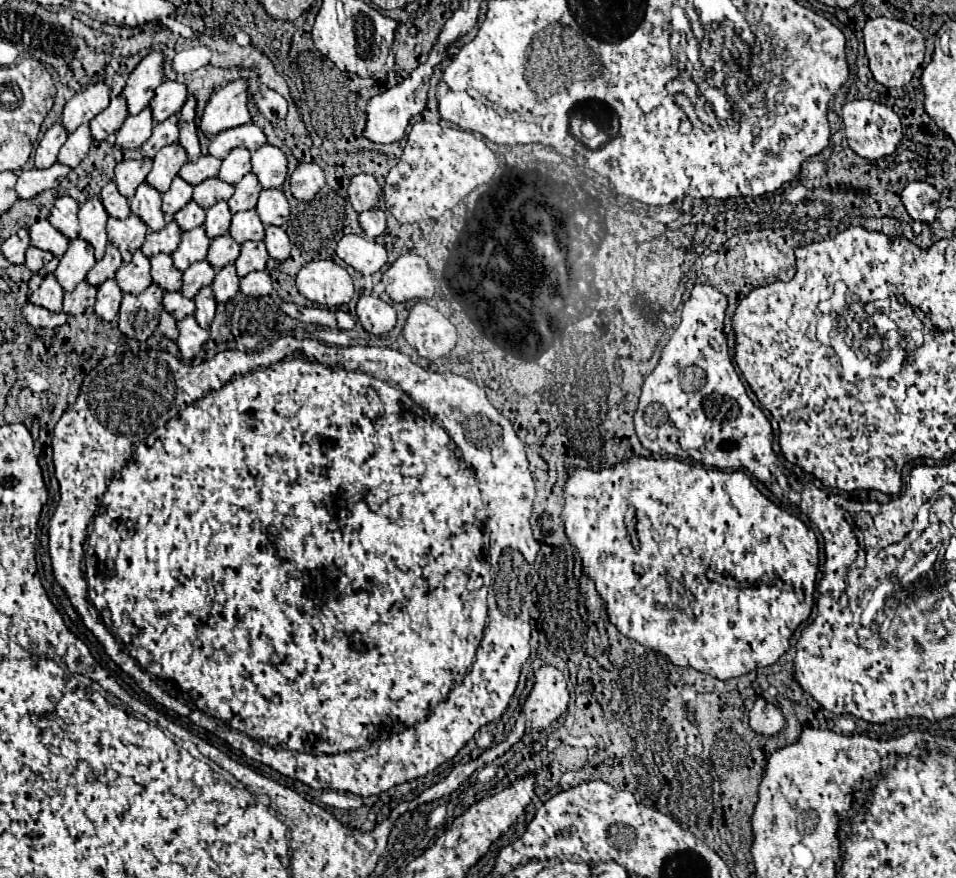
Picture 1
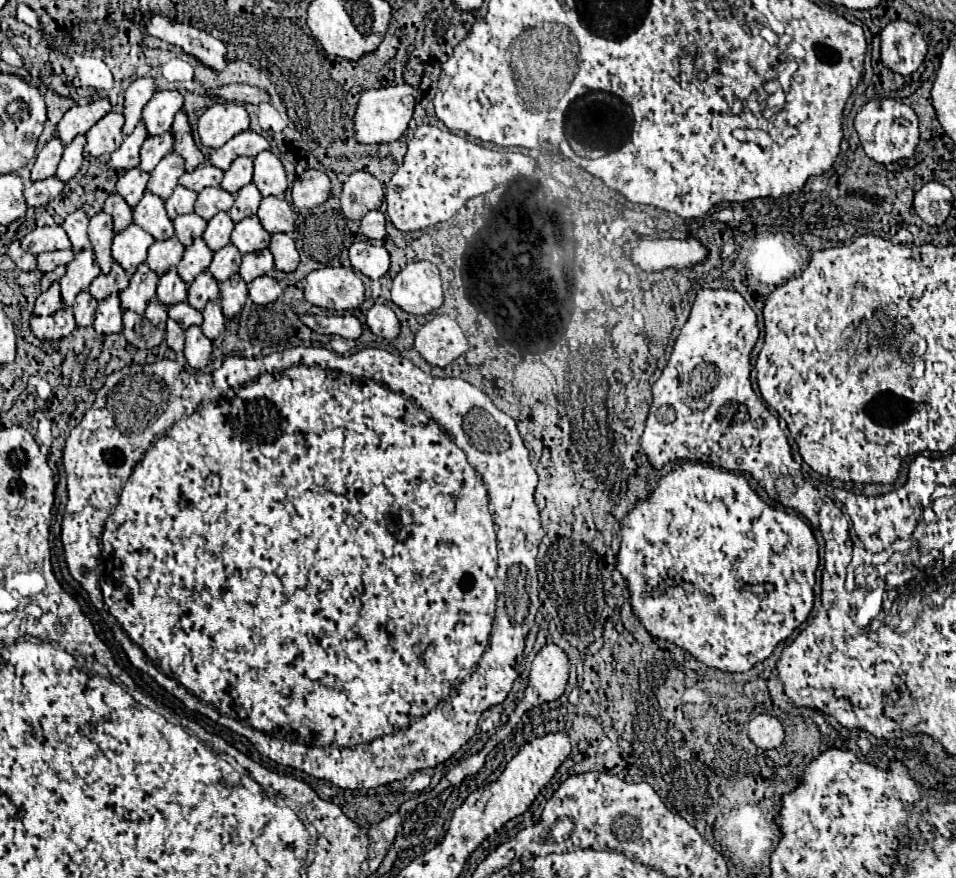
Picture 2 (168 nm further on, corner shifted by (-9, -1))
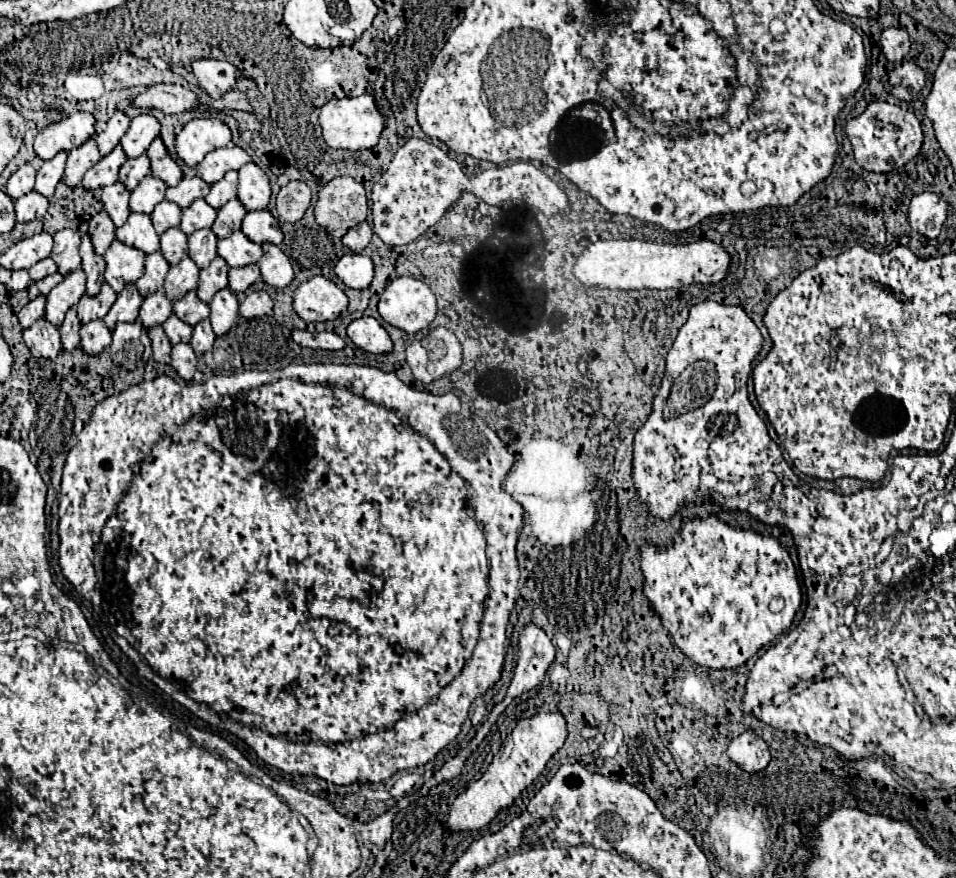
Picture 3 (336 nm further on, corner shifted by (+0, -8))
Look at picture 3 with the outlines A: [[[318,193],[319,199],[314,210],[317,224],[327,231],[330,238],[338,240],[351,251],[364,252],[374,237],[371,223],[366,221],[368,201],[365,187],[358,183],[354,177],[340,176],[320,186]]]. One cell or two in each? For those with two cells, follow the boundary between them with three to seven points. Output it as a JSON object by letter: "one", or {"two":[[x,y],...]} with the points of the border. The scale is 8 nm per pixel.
{"A":{"two":[[365,221],[359,222],[337,239]]}}

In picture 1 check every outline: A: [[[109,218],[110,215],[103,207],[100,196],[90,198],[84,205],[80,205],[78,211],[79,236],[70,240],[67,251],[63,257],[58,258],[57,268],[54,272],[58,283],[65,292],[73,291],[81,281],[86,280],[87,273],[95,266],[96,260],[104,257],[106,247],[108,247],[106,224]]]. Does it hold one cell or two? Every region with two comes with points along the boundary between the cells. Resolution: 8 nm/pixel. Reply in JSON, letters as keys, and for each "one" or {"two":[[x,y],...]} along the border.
{"A":{"two":[[77,236],[80,236],[91,246],[96,259]]}}

